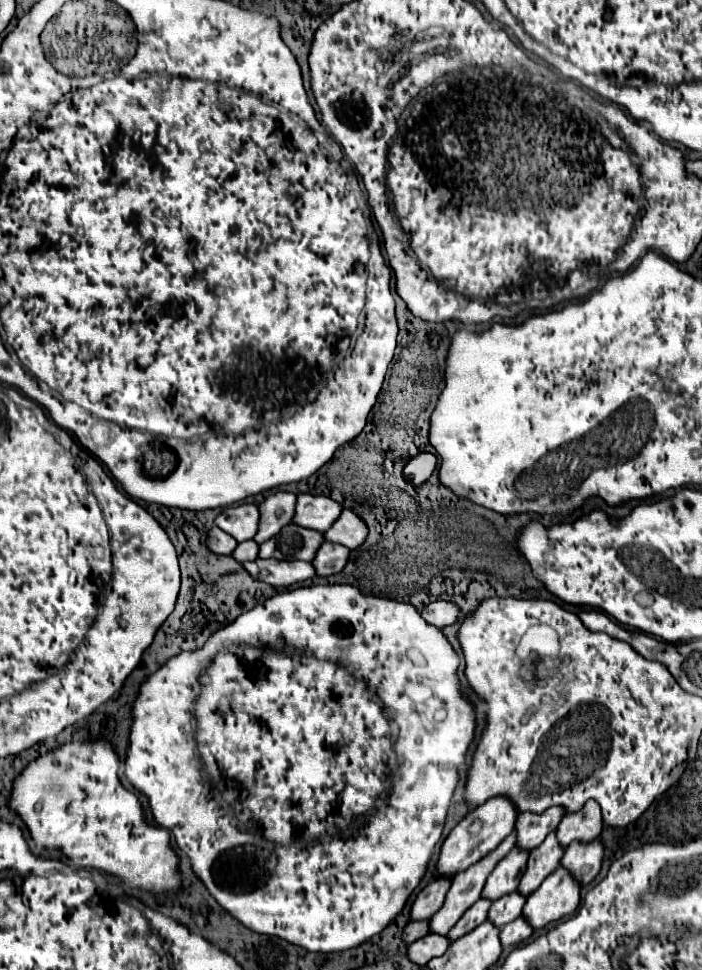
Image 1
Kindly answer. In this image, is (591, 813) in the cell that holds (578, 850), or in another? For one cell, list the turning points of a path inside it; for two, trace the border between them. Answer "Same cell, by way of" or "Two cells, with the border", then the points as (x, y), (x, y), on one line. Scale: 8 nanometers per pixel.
Two cells, with the border (566, 848), (573, 841), (592, 841), (593, 839), (596, 839), (597, 837), (601, 836)

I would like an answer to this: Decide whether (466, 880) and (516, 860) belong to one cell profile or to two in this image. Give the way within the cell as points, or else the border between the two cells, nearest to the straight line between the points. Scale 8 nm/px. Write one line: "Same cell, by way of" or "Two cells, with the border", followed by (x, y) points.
Two cells, with the border (482, 898), (485, 883), (492, 870), (495, 869), (497, 863), (503, 857), (509, 854), (512, 846), (516, 846)

